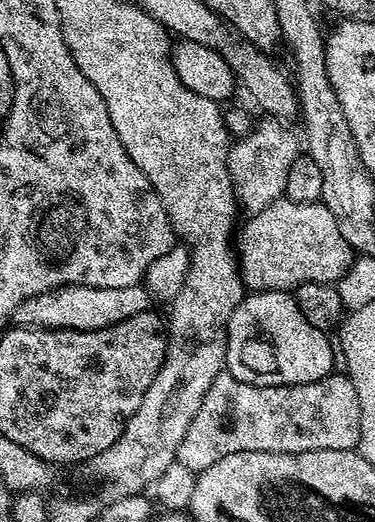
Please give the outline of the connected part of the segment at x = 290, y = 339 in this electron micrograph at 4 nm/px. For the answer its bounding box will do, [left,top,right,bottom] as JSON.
[225,289,334,387]

